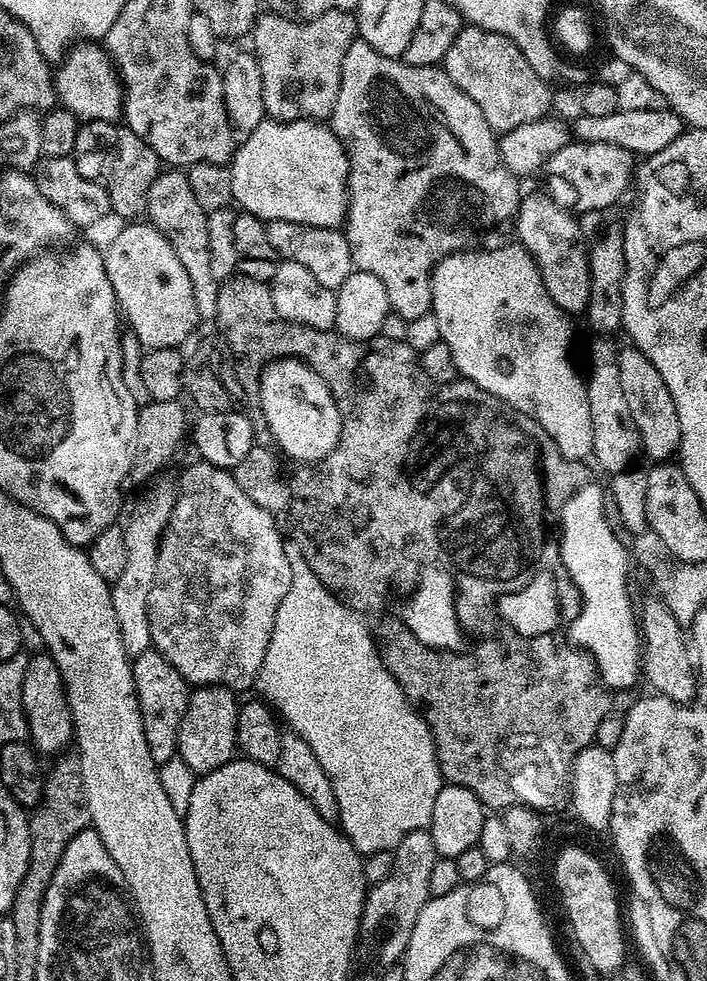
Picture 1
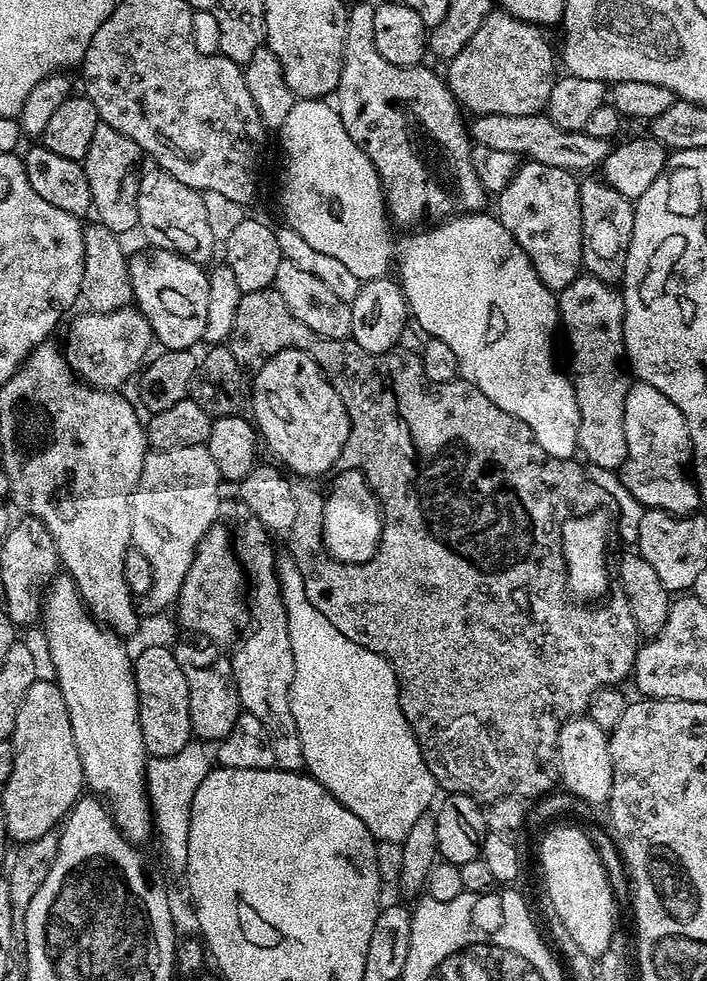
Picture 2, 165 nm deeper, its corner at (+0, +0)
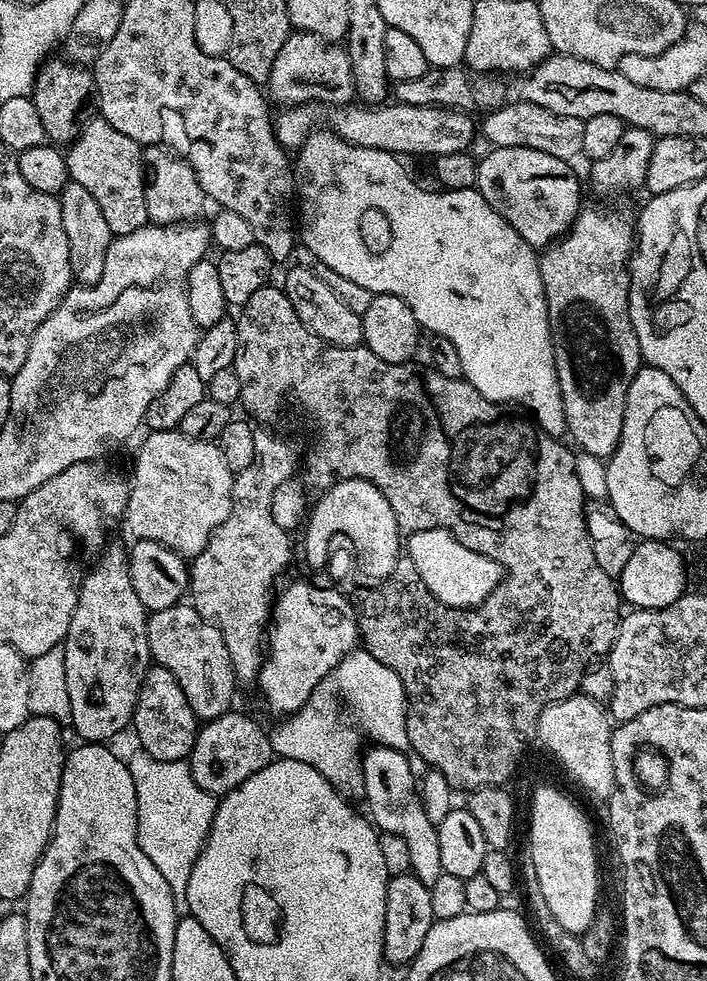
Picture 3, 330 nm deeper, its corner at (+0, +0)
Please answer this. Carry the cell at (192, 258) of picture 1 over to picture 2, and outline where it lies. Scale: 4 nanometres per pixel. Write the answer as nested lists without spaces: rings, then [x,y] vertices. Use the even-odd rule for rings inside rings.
[[[153,167],[152,172],[145,171],[140,177],[138,186],[138,218],[140,219],[139,231],[144,231],[147,242],[153,248],[169,248],[180,256],[192,260],[195,264],[207,265],[207,260],[212,256],[212,247],[217,247],[218,241],[210,234],[210,222],[206,219],[206,206],[202,206],[202,195],[196,189],[178,182],[169,172],[162,168]]]

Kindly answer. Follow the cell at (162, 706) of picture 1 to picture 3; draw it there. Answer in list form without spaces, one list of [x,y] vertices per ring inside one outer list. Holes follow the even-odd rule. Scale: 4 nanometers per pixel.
[[[159,666],[149,667],[138,694],[131,727],[136,728],[139,747],[146,754],[154,754],[154,758],[162,762],[187,761],[191,757],[198,721],[194,710],[190,710],[190,702],[186,702],[186,694],[182,694],[182,686],[178,686],[178,678],[174,678],[170,670]]]

